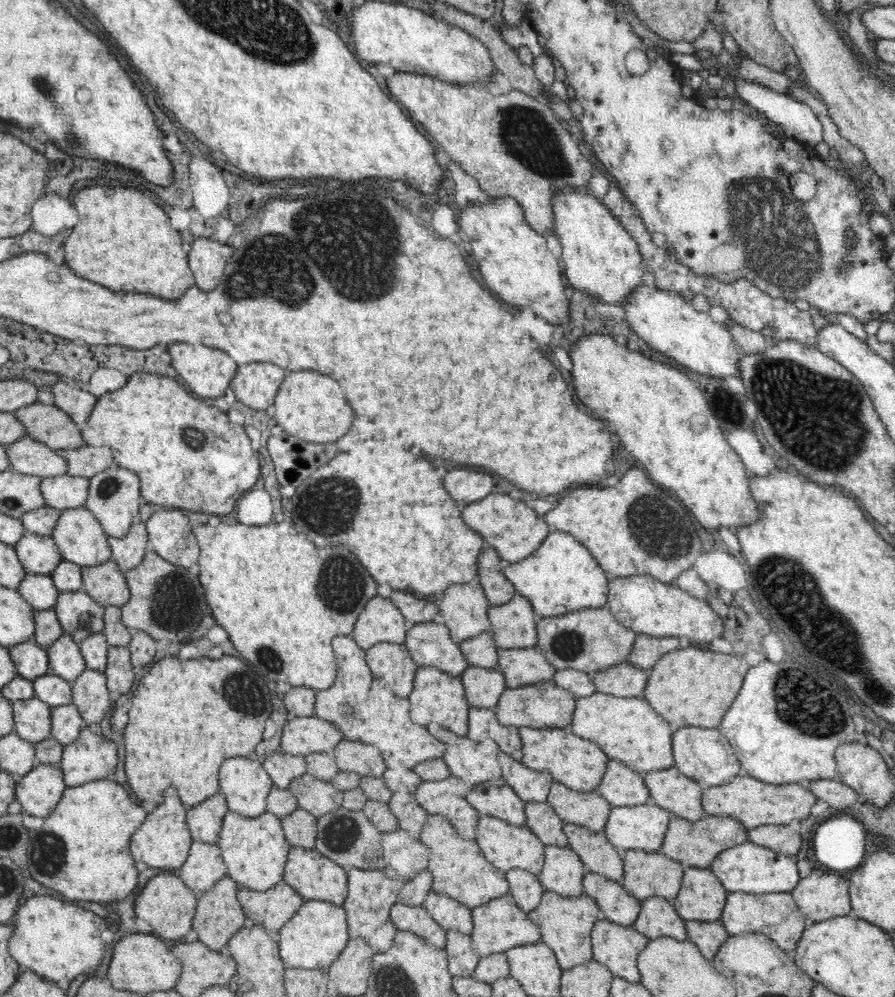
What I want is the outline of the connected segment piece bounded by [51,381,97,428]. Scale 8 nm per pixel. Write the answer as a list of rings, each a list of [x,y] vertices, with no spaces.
[[[58,381],[51,391],[54,394],[54,404],[69,414],[80,428],[84,427],[97,397],[84,388],[78,388],[66,381]]]

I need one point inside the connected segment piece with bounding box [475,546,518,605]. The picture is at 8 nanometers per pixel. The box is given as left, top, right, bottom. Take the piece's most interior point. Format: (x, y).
(498, 590)

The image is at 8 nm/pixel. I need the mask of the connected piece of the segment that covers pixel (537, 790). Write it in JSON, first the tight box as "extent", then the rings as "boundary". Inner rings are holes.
{"extent":[497,752,553,802],"boundary":[[[500,752],[497,756],[502,778],[525,802],[547,802],[548,790],[553,783],[550,771],[536,771],[510,755]]]}

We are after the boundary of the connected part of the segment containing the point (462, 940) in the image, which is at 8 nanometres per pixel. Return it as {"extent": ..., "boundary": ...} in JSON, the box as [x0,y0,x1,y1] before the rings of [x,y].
{"extent":[444,930,481,977],"boundary":[[[447,930],[447,944],[444,948],[449,960],[449,972],[454,977],[473,977],[481,957],[473,947],[473,938],[457,931]]]}

